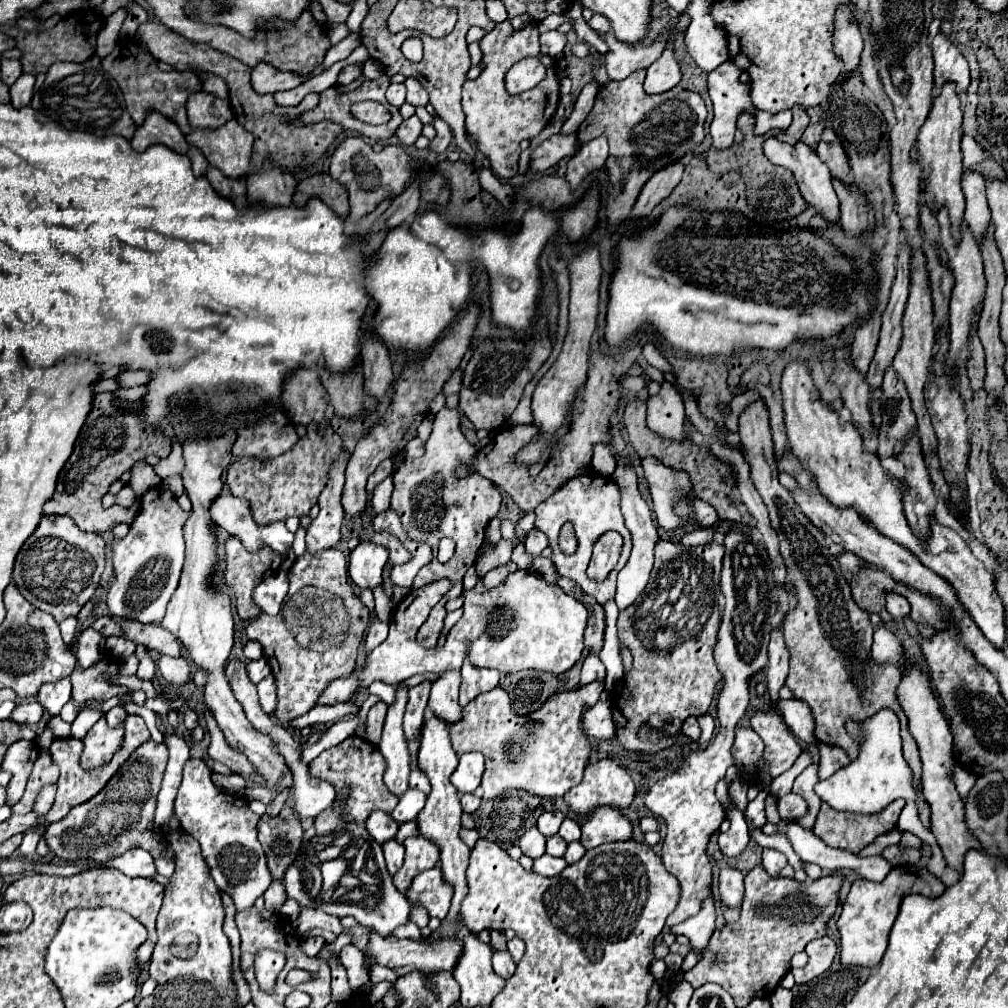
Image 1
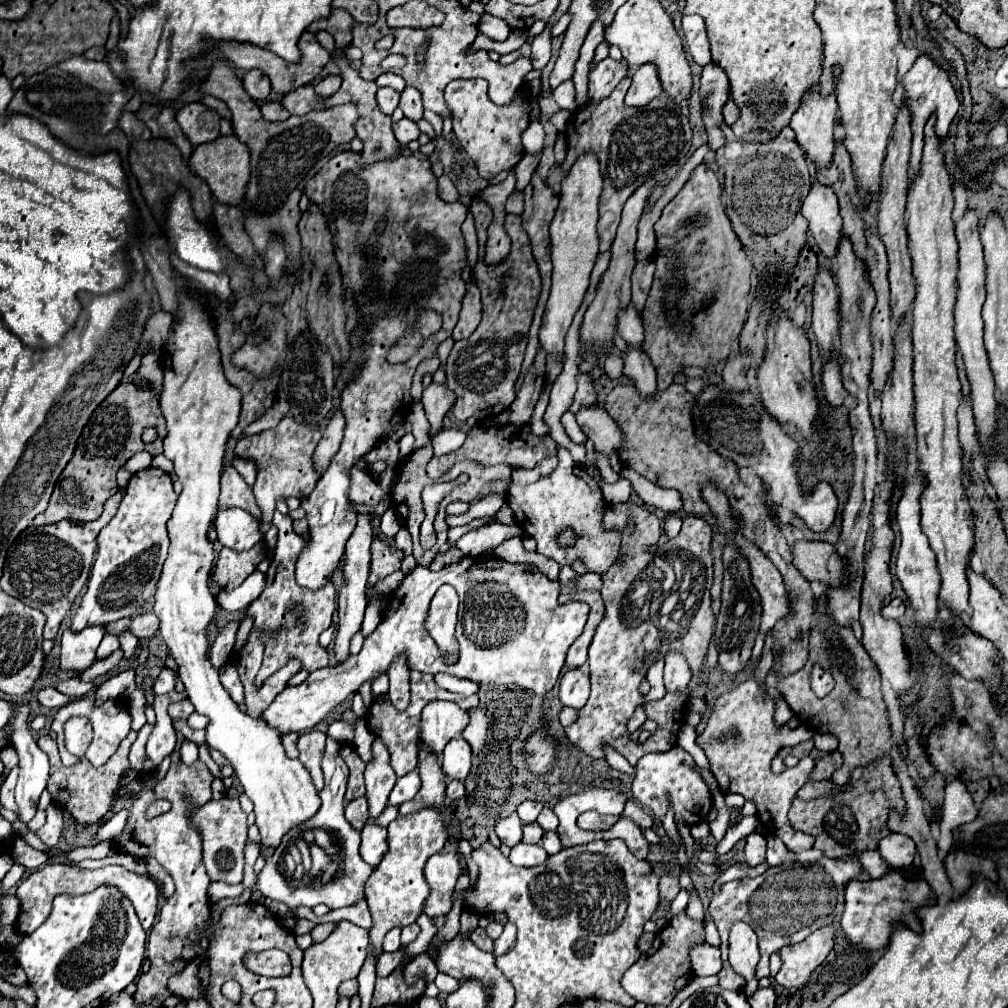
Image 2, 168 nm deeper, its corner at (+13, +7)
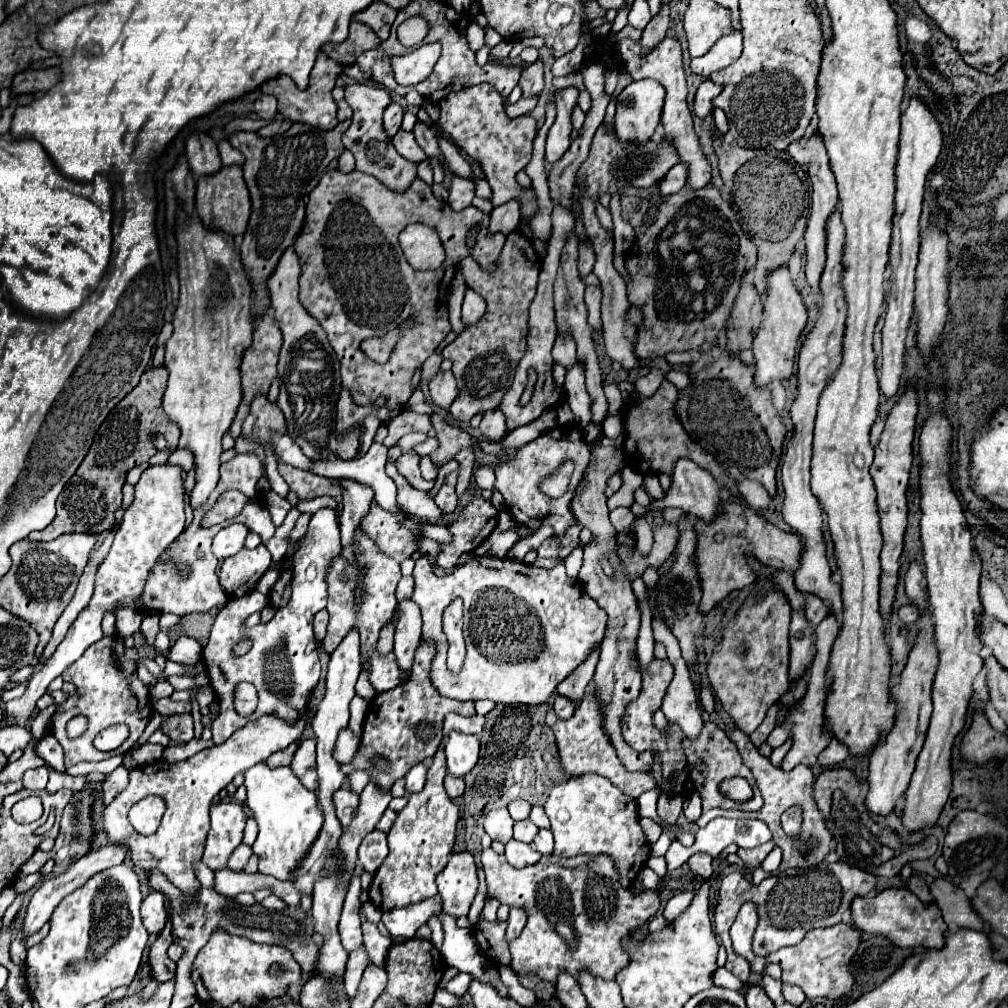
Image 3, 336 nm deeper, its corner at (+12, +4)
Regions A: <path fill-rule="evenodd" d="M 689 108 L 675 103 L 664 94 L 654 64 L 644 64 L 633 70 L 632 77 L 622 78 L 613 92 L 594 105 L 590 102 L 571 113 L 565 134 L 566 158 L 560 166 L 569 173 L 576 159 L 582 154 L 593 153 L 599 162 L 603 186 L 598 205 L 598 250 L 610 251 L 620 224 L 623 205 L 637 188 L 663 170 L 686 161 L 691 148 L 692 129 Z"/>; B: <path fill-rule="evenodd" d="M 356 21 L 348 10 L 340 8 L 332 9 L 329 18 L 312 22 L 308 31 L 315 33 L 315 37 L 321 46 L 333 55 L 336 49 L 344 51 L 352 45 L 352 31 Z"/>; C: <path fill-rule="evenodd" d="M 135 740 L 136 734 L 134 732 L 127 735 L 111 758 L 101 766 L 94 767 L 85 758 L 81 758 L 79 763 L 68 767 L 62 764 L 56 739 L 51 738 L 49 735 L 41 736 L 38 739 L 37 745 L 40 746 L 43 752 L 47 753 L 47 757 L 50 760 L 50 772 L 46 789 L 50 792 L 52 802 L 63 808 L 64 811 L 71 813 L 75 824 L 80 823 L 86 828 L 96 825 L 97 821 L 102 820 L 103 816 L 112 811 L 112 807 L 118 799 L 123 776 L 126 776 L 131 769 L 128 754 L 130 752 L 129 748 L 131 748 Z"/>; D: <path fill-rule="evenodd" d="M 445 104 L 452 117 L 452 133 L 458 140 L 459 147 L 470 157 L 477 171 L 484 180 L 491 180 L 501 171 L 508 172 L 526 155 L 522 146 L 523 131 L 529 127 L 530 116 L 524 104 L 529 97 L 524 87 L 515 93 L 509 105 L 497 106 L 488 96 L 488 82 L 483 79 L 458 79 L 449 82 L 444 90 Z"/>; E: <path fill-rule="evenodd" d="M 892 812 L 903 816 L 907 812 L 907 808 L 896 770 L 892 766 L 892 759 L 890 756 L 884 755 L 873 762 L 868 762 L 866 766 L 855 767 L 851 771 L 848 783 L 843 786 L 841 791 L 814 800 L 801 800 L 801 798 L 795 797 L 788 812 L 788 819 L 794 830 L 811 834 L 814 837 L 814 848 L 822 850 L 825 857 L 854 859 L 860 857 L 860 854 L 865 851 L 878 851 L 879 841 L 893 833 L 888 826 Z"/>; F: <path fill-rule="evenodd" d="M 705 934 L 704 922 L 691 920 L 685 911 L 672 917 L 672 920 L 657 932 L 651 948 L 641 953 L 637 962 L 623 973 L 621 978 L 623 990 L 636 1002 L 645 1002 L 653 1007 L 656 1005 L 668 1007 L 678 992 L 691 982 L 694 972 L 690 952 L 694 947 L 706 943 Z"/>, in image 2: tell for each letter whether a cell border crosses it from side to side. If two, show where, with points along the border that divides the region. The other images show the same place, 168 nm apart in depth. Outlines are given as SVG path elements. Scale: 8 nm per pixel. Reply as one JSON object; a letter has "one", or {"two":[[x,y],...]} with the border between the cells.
{"A":{"two":[[632,77],[624,96],[624,102],[627,105],[642,106],[662,93]]},"B":{"two":[[315,33],[323,29],[327,31],[332,36],[336,48]]},"C":"one","D":"one","E":"one","F":"one"}

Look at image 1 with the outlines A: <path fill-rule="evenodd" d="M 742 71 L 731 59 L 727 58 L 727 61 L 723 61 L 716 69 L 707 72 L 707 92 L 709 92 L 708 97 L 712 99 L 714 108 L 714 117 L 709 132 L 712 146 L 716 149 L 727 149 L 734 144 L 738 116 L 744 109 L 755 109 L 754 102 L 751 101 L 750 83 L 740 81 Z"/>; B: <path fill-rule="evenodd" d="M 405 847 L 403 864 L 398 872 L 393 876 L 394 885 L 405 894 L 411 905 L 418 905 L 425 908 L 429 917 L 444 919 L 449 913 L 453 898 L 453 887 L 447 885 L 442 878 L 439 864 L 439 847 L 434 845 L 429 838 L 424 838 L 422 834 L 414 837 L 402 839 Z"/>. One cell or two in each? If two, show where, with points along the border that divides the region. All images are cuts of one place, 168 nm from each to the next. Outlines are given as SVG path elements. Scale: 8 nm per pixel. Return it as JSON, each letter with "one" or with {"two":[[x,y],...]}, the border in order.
{"A":"one","B":{"two":[[437,865],[420,872],[409,883],[405,893]]}}

